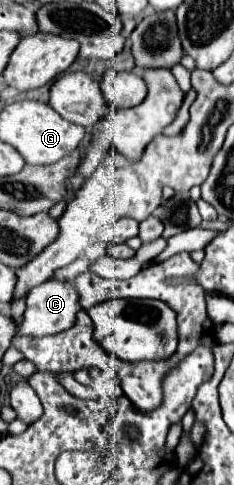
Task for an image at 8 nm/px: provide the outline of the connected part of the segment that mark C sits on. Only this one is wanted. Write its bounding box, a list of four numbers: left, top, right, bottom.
[19,279,81,335]

